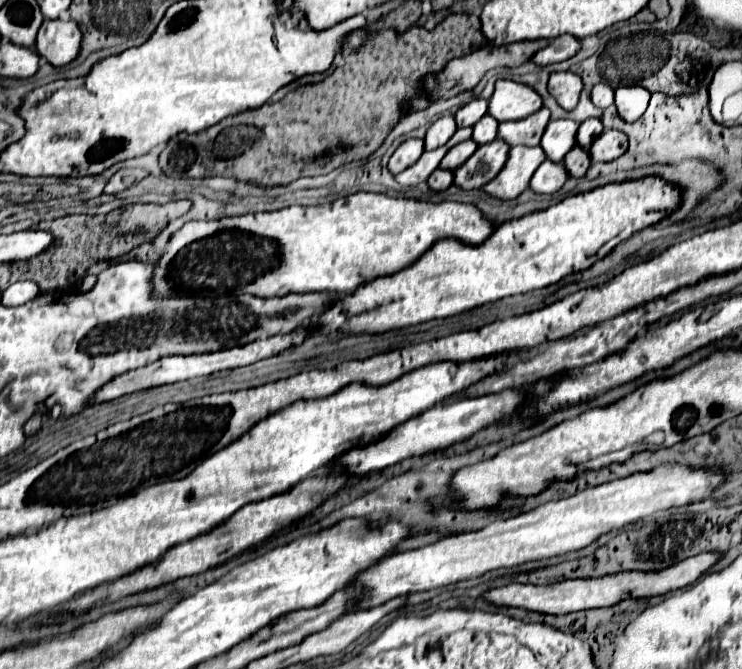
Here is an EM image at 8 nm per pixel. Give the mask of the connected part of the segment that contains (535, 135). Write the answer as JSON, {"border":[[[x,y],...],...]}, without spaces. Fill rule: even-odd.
{"border":[[[541,107],[537,113],[529,115],[527,119],[499,123],[499,137],[505,143],[509,143],[511,147],[513,145],[535,147],[535,145],[539,145],[547,123],[549,123],[549,111],[547,111],[547,107]]]}

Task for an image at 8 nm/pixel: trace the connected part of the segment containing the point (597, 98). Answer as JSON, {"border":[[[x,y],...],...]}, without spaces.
{"border":[[[599,83],[591,89],[591,101],[595,103],[595,107],[605,109],[609,105],[613,105],[613,89],[605,83]]]}

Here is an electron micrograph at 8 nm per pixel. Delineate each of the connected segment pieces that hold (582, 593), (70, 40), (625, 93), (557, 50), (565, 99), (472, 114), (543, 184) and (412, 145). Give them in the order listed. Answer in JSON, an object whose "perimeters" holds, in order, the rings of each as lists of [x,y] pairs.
{"perimeters":[[[[701,553],[697,557],[685,559],[677,565],[671,565],[663,571],[653,571],[653,573],[641,573],[641,571],[625,571],[625,573],[615,573],[599,579],[567,579],[551,585],[521,585],[521,583],[509,583],[497,589],[485,591],[481,597],[489,603],[495,605],[505,605],[505,607],[521,607],[527,611],[537,611],[543,615],[567,615],[583,609],[599,609],[599,607],[611,607],[623,599],[629,597],[653,597],[653,595],[665,595],[673,589],[687,587],[695,583],[701,575],[705,575],[717,561],[721,561],[721,553]]],[[[43,21],[37,35],[37,53],[45,57],[53,67],[69,65],[75,61],[81,49],[81,29],[75,21]]],[[[619,87],[615,89],[615,107],[619,115],[631,123],[645,113],[649,97],[649,91],[643,87]]],[[[559,35],[557,39],[553,39],[545,49],[537,51],[533,61],[539,65],[547,65],[547,63],[559,63],[565,59],[571,59],[581,47],[581,39],[573,39],[571,35]]],[[[571,71],[551,73],[551,77],[549,77],[549,93],[567,111],[571,111],[577,105],[581,89],[583,89],[581,77],[571,73]]],[[[473,99],[471,103],[463,105],[455,113],[457,127],[471,127],[471,125],[475,125],[485,113],[487,113],[487,101],[485,99]]],[[[547,159],[539,165],[539,171],[535,171],[535,175],[531,179],[531,189],[535,193],[549,195],[549,193],[559,191],[563,187],[563,183],[567,181],[567,177],[569,177],[569,173],[563,163],[551,163]]],[[[407,139],[391,155],[391,159],[389,159],[389,171],[393,175],[397,175],[397,173],[405,171],[407,167],[411,167],[421,155],[423,155],[423,139]]]]}

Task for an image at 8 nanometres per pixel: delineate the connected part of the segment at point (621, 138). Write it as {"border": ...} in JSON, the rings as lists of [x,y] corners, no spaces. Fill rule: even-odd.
{"border":[[[609,129],[609,131],[603,131],[603,135],[599,135],[599,139],[593,143],[589,153],[593,161],[613,161],[625,151],[627,151],[627,135],[621,131]]]}

